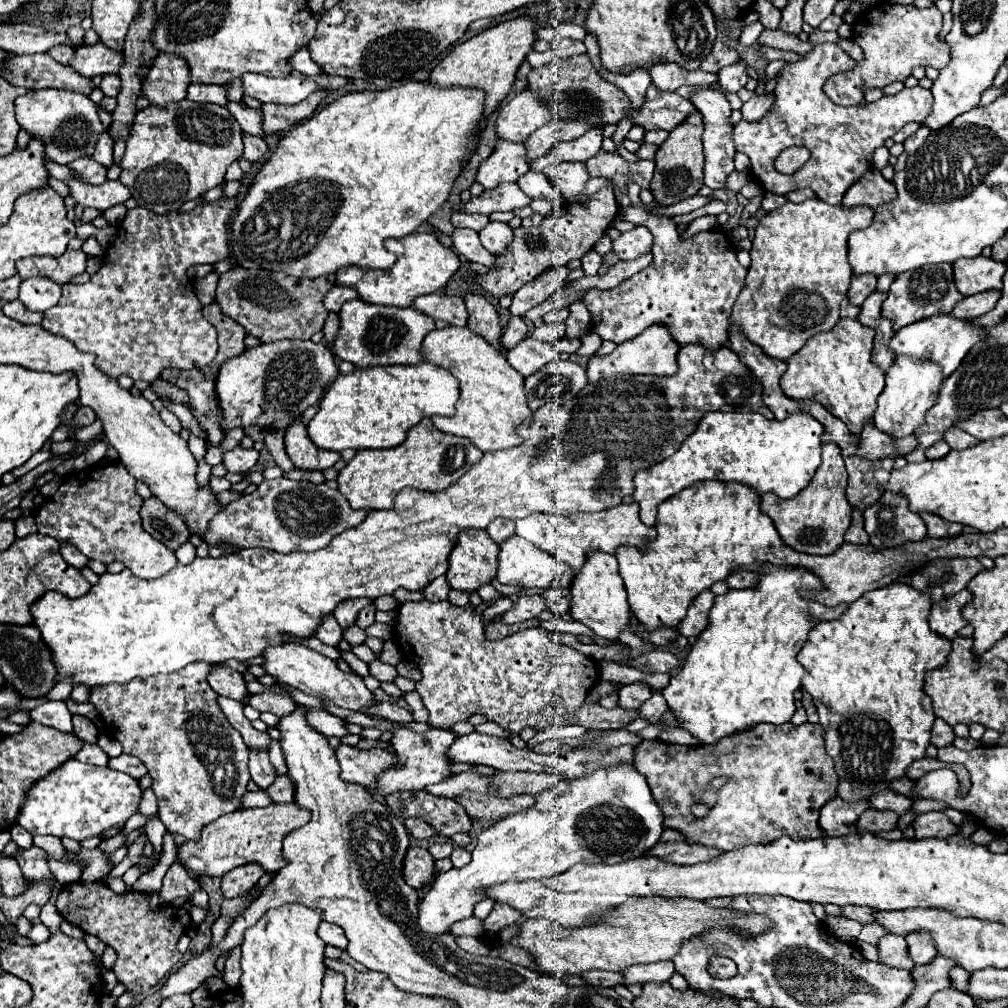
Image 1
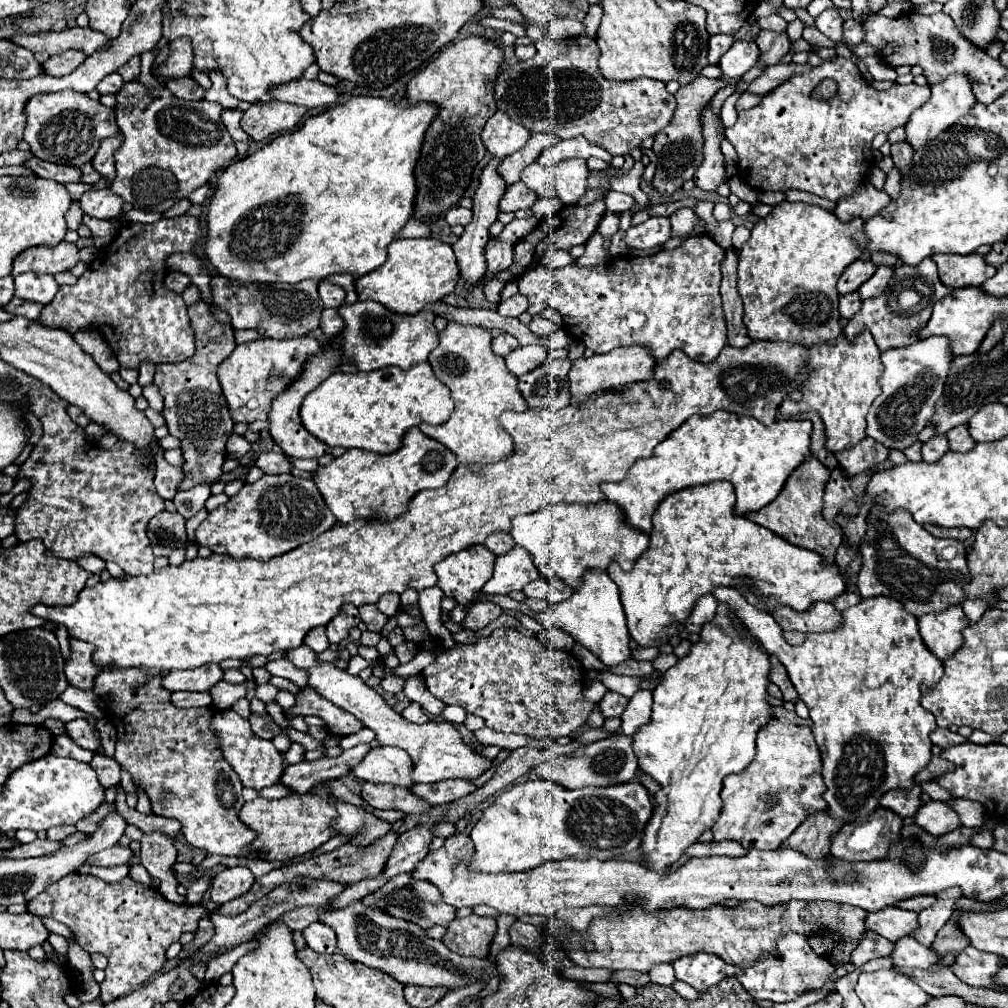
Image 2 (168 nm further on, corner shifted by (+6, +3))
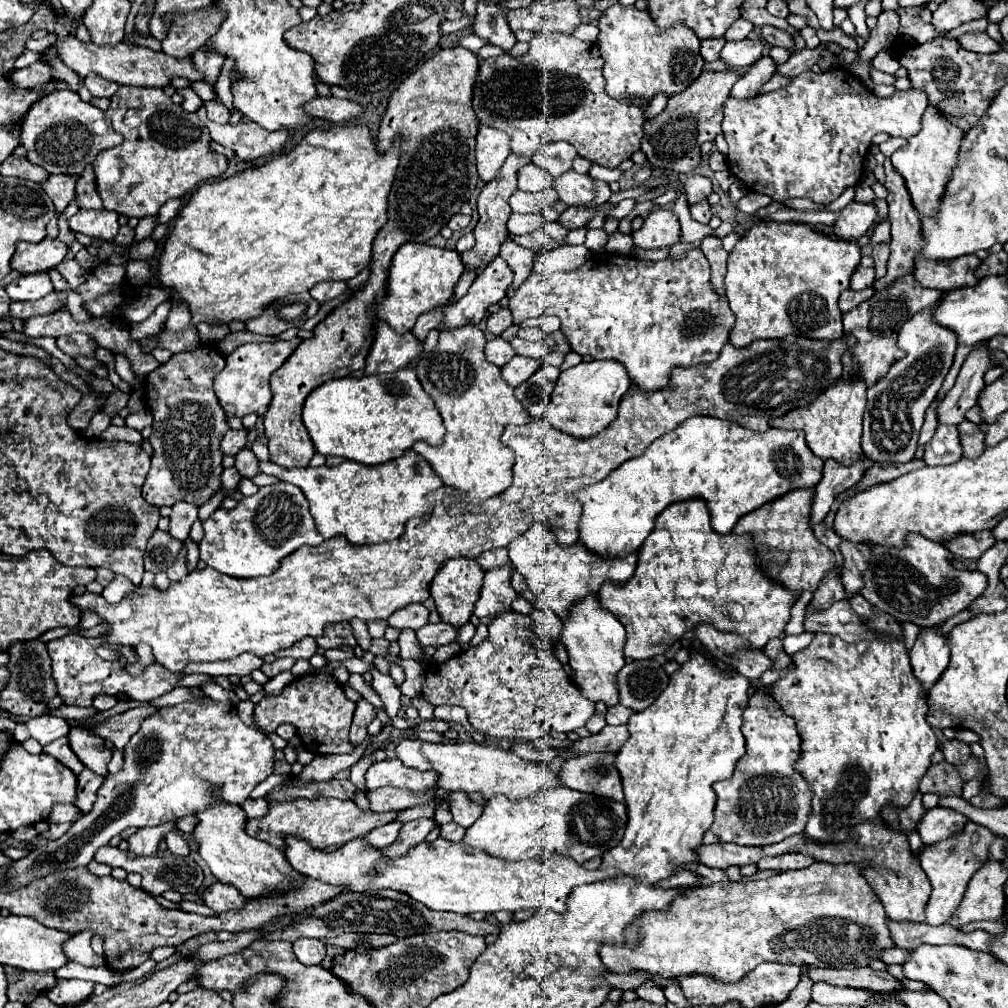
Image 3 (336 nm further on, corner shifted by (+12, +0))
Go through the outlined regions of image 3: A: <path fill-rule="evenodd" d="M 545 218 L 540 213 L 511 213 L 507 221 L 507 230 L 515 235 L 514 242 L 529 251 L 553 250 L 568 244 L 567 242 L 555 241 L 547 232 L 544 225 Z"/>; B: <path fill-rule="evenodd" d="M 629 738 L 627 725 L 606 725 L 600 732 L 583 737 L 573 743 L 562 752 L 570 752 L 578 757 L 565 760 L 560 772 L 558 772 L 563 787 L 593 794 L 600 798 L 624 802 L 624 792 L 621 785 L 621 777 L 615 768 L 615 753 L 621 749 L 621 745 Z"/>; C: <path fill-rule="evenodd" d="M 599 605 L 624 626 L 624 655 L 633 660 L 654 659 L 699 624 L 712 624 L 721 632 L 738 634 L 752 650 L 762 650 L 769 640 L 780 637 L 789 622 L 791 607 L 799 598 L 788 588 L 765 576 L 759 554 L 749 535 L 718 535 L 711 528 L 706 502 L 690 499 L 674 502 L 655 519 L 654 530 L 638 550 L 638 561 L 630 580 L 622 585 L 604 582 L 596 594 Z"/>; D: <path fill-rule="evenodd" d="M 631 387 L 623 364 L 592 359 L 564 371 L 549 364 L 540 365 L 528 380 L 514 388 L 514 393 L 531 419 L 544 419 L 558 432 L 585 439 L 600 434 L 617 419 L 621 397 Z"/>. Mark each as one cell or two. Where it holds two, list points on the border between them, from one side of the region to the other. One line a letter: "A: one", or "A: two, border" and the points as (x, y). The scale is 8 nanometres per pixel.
A: two, border (542, 229), (528, 233), (515, 236)
B: two, border (614, 754), (608, 751), (591, 751), (577, 755)
C: one
D: two, border (562, 371), (554, 382), (554, 387), (543, 415), (544, 418)

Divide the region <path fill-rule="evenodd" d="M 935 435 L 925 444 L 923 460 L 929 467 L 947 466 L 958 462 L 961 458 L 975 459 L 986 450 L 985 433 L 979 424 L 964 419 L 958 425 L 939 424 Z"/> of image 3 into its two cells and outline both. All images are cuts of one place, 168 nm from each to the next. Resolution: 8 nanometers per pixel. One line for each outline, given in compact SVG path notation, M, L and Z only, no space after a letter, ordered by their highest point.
M964 419L957 425L957 428L963 448L963 457L975 459L981 456L986 450L985 433L981 426Z
M939 424L935 435L925 444L923 460L929 467L947 466L963 457L957 425Z

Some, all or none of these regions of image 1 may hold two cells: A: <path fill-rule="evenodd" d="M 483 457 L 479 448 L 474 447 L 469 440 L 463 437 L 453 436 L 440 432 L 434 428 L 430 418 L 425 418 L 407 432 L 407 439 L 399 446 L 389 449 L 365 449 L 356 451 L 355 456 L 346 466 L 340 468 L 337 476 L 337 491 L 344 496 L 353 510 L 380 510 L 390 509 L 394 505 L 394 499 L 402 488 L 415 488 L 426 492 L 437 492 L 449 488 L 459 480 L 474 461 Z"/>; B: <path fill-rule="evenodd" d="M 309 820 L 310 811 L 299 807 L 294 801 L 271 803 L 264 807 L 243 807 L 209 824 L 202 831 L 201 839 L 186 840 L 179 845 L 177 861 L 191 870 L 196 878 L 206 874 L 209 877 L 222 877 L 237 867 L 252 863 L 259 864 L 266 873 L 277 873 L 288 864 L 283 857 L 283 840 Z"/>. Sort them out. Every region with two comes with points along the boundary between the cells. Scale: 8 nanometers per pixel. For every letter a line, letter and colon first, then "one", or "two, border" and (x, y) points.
A: one
B: one

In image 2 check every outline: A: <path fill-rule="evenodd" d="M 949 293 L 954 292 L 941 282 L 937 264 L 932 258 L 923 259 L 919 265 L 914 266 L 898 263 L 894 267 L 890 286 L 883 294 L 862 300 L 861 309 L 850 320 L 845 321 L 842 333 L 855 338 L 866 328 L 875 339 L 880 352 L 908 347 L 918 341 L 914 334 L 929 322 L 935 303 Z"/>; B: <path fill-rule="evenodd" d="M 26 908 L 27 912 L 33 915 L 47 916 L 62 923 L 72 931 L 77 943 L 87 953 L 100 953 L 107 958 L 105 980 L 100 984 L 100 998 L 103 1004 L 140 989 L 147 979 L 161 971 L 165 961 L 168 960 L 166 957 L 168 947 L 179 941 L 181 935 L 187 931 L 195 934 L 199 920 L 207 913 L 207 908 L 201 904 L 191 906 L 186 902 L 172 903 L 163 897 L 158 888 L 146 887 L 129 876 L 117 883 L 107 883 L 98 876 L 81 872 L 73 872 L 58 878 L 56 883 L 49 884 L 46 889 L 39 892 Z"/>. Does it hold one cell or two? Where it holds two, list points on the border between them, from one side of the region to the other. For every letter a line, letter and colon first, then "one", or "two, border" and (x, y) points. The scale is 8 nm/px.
A: one
B: one

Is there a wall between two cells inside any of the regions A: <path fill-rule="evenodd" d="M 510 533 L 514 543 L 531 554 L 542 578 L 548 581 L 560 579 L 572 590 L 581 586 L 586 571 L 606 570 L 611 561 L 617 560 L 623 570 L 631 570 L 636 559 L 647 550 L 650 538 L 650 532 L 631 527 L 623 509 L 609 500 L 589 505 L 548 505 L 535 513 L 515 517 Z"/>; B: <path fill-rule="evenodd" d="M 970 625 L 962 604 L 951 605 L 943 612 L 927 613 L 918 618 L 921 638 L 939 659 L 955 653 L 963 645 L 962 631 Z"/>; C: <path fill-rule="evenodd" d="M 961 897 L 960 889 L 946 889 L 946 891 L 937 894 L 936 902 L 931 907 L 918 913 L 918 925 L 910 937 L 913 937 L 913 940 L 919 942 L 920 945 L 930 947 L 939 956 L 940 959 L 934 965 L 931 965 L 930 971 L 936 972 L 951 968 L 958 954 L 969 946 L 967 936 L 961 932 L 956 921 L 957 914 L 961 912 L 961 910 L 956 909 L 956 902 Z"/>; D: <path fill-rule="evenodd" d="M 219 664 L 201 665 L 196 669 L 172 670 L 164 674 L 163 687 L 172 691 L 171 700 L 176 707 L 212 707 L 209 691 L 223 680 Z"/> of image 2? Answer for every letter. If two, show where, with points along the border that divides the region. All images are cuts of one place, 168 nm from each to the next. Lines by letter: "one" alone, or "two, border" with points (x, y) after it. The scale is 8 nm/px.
A: one
B: one
C: two, border (957, 909), (935, 933), (930, 946)
D: two, border (208, 692), (177, 690), (173, 693)

